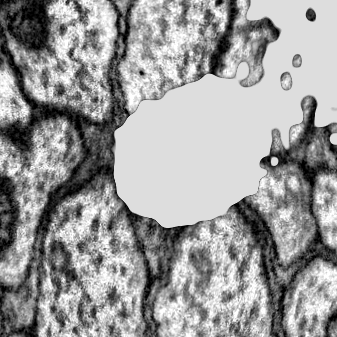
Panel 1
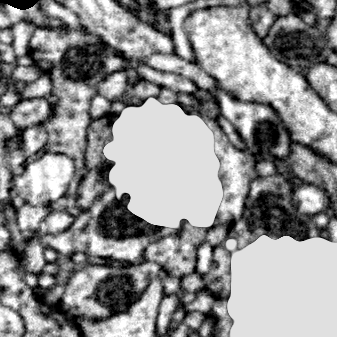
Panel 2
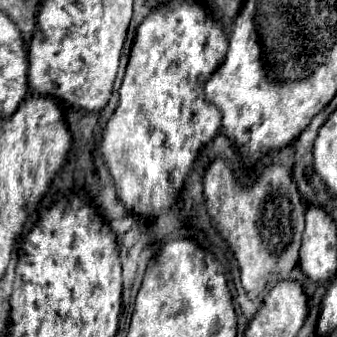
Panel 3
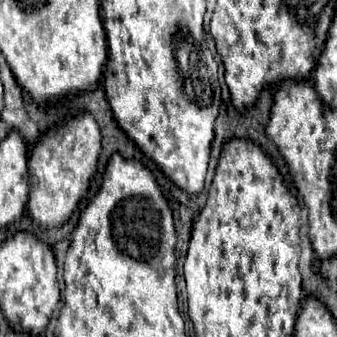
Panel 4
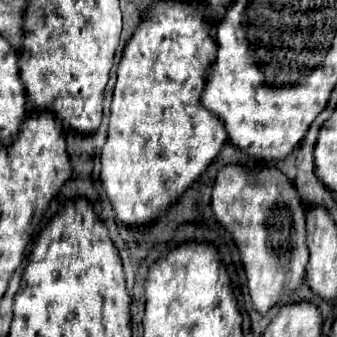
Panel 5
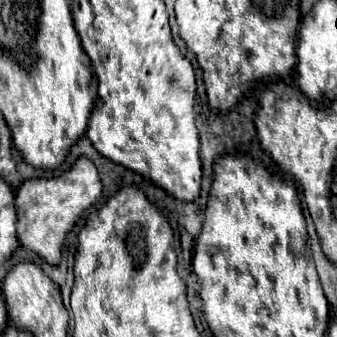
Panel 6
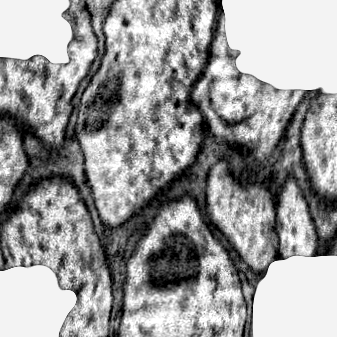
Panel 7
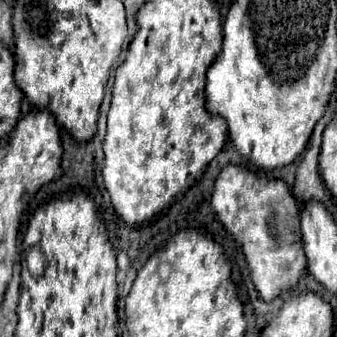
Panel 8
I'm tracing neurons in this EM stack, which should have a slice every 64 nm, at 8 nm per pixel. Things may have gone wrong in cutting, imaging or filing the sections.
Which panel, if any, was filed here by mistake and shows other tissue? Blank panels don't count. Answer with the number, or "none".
2

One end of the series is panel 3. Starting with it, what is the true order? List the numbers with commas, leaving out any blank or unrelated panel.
3, 5, 8, 1, 6, 7, 4

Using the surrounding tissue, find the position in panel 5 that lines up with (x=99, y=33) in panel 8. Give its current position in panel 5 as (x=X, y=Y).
(x=95, y=31)

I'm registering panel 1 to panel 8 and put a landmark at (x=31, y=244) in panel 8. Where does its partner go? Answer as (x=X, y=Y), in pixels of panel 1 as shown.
(x=56, y=237)

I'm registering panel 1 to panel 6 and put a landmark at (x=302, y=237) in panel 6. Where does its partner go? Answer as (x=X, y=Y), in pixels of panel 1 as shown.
(x=45, y=253)

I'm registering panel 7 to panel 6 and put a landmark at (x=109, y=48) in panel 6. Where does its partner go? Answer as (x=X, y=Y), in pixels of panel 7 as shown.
(x=174, y=60)

